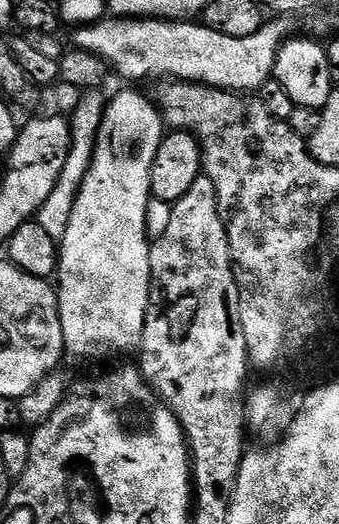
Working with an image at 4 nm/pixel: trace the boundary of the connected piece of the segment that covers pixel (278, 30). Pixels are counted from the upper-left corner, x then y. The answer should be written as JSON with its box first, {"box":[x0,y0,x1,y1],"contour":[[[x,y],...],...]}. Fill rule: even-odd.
{"box":[74,16,292,92],"contour":[[[104,16],[91,25],[80,25],[74,32],[74,45],[85,52],[93,52],[104,58],[108,67],[123,78],[159,78],[155,80],[178,80],[181,82],[202,82],[205,86],[215,86],[218,90],[232,92],[257,92],[272,78],[275,61],[284,41],[292,37],[292,19],[279,16],[264,21],[263,27],[253,36],[225,36],[204,26],[199,20],[168,20],[165,18],[124,18],[122,16]]]}

